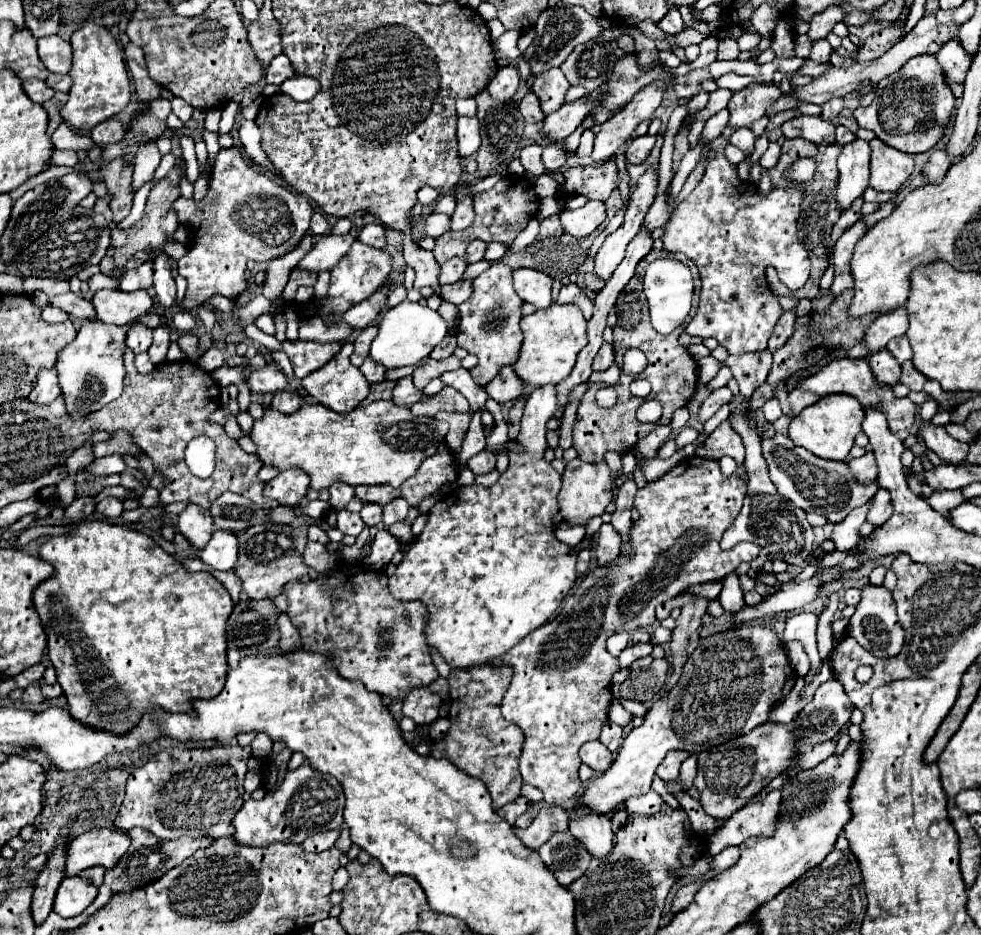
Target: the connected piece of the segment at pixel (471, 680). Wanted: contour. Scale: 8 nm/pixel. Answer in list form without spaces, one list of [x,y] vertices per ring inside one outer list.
[[[483,665],[483,667],[469,667],[469,669],[451,669],[449,681],[449,695],[451,695],[451,711],[449,721],[451,727],[443,741],[433,743],[433,757],[445,757],[453,765],[457,765],[467,775],[479,777],[491,797],[493,809],[515,801],[519,797],[519,789],[523,785],[519,775],[519,755],[523,747],[523,731],[505,721],[501,715],[501,699],[511,683],[513,667],[509,665]]]

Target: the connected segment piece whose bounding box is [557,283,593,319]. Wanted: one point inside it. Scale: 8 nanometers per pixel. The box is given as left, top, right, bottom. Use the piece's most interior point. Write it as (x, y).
(570, 293)

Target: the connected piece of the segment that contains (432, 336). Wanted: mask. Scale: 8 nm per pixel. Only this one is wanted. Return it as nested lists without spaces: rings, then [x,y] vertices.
[[[403,301],[385,311],[383,321],[379,325],[379,335],[373,339],[369,355],[387,369],[413,365],[419,359],[427,357],[443,341],[445,335],[447,335],[447,323],[437,311],[429,309],[425,303]]]

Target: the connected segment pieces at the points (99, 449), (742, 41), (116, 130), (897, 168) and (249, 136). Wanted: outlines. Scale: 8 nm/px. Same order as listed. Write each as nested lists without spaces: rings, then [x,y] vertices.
[[[115,433],[109,437],[109,441],[103,441],[103,443],[95,443],[93,445],[93,455],[95,457],[107,457],[107,455],[113,455],[113,453],[131,453],[131,455],[141,455],[141,449],[131,441],[129,433]]]
[[[743,33],[739,39],[737,39],[737,43],[739,43],[739,49],[741,51],[753,51],[753,49],[757,49],[757,45],[759,45],[759,35],[757,33]]]
[[[111,117],[111,119],[105,119],[101,121],[97,127],[93,127],[91,131],[91,139],[97,143],[97,145],[107,145],[107,143],[117,143],[121,141],[123,137],[127,135],[127,127],[117,119],[117,117]]]
[[[879,139],[871,143],[871,187],[895,193],[913,171],[913,155],[897,151]]]
[[[243,121],[239,125],[239,139],[241,139],[241,145],[245,147],[245,153],[249,155],[249,159],[257,165],[263,165],[267,171],[275,173],[275,167],[271,165],[271,161],[267,159],[265,151],[261,149],[261,133],[259,133],[259,127],[255,121]]]

